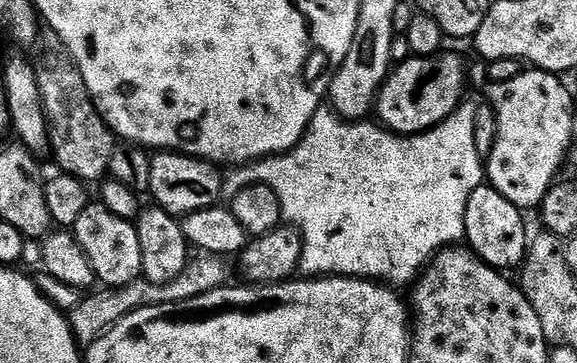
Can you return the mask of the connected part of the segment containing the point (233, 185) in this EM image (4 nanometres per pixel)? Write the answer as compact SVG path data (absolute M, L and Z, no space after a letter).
M461 104L460 108L452 116L447 117L435 129L427 129L424 133L413 133L411 135L397 135L383 127L377 127L375 124L372 126L368 125L369 123L346 121L336 114L335 109L321 107L314 115L314 119L309 123L308 130L304 132L303 139L297 143L295 149L290 149L288 152L275 157L263 158L243 167L229 168L222 177L223 196L228 199L237 197L247 185L262 184L270 187L270 191L274 191L274 195L278 195L281 218L291 228L298 230L300 237L304 240L299 272L305 278L319 279L325 275L335 275L338 277L355 277L357 279L383 279L388 283L396 283L392 281L415 282L425 266L438 253L465 240L464 216L466 215L466 203L470 199L470 195L474 195L477 187L485 184L486 181L486 161L483 156L480 158L480 145L476 142L476 109L468 104Z

